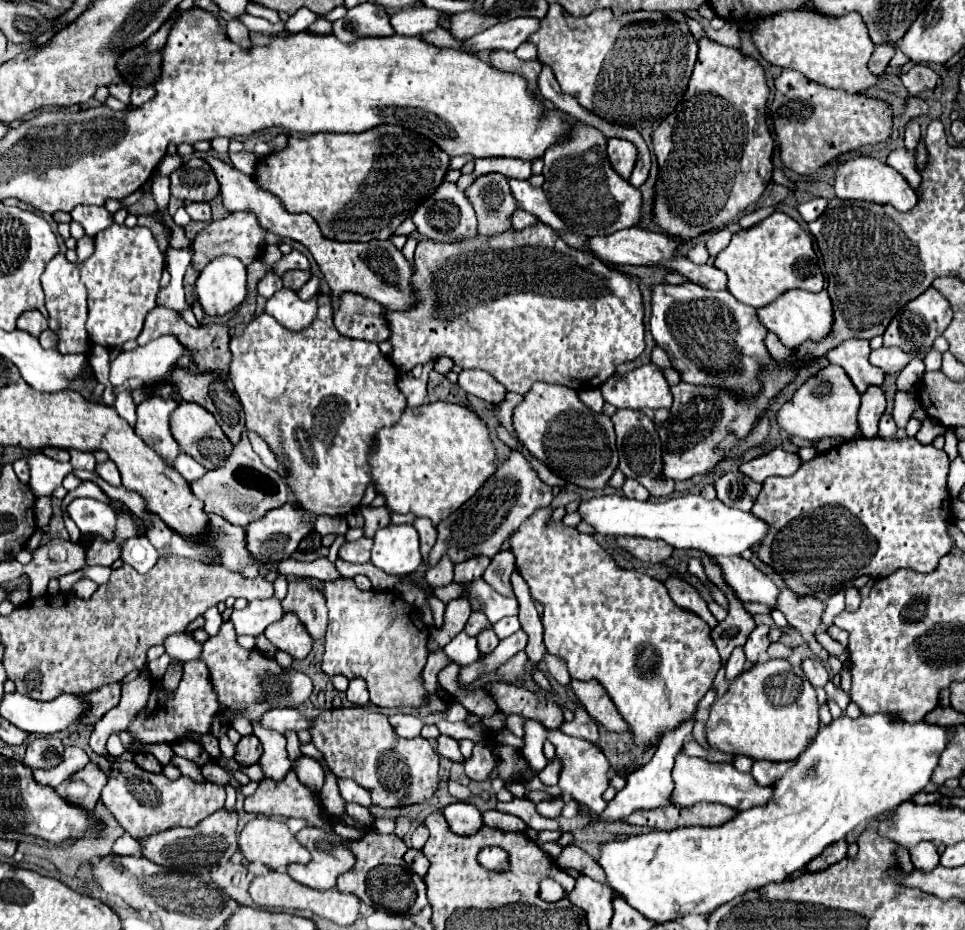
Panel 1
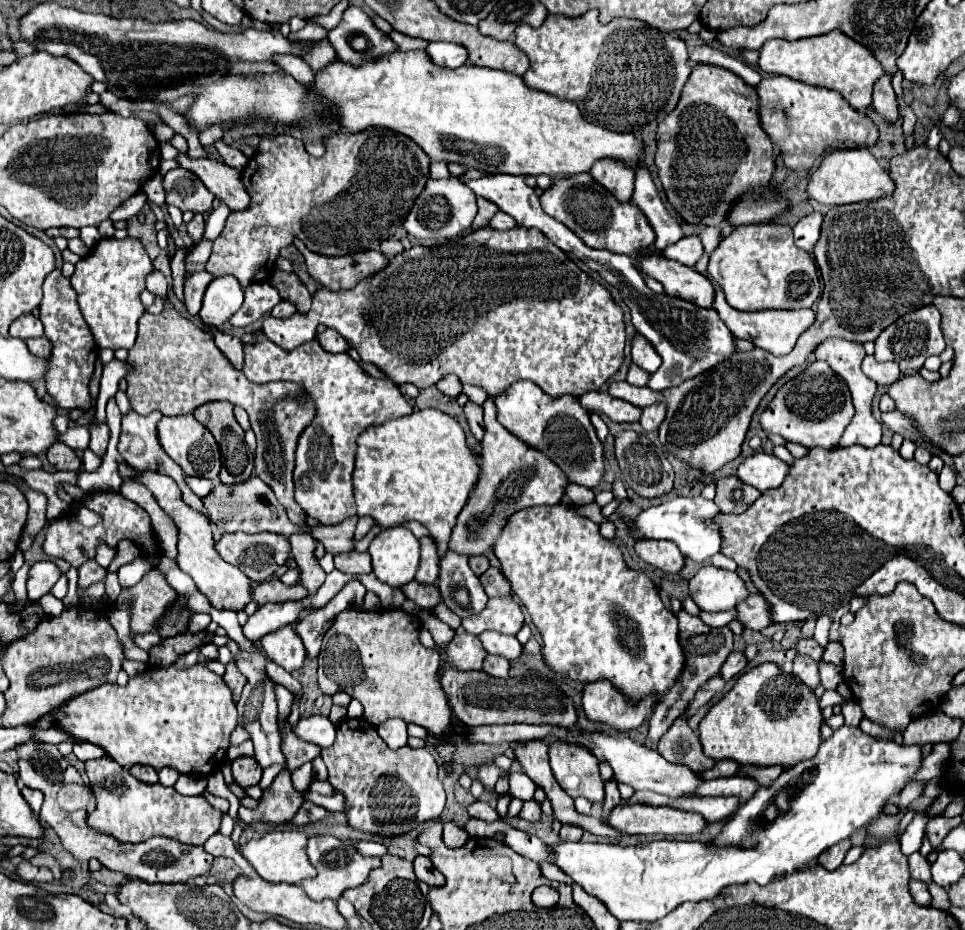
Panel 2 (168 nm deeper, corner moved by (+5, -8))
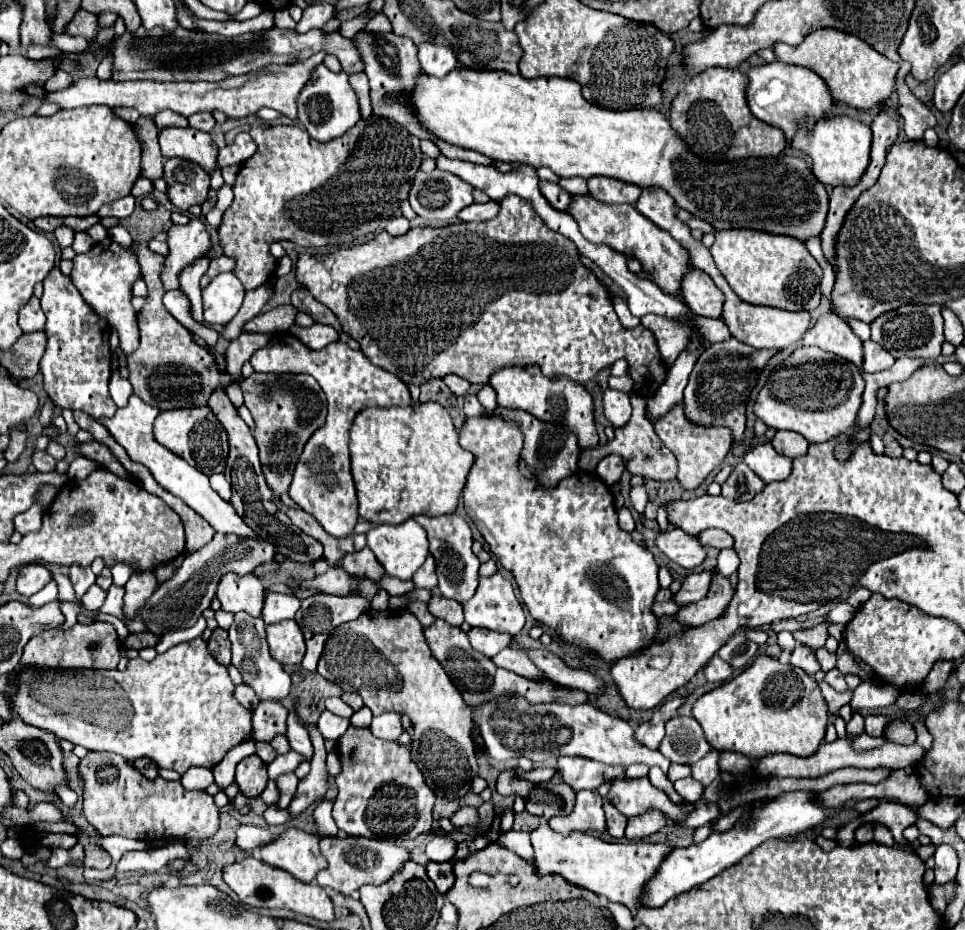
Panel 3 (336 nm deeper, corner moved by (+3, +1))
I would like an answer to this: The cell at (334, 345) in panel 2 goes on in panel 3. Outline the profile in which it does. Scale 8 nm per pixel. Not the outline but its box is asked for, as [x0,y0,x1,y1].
[289,323,339,351]

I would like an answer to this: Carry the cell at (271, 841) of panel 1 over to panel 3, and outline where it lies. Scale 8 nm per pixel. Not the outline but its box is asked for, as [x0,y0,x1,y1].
[261,829,327,883]

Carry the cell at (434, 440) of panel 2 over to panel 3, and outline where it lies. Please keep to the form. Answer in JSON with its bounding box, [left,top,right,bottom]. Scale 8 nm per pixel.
[349,403,475,525]

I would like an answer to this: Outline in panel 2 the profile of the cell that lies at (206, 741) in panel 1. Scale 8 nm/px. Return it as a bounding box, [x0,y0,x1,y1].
[231,756,261,788]

